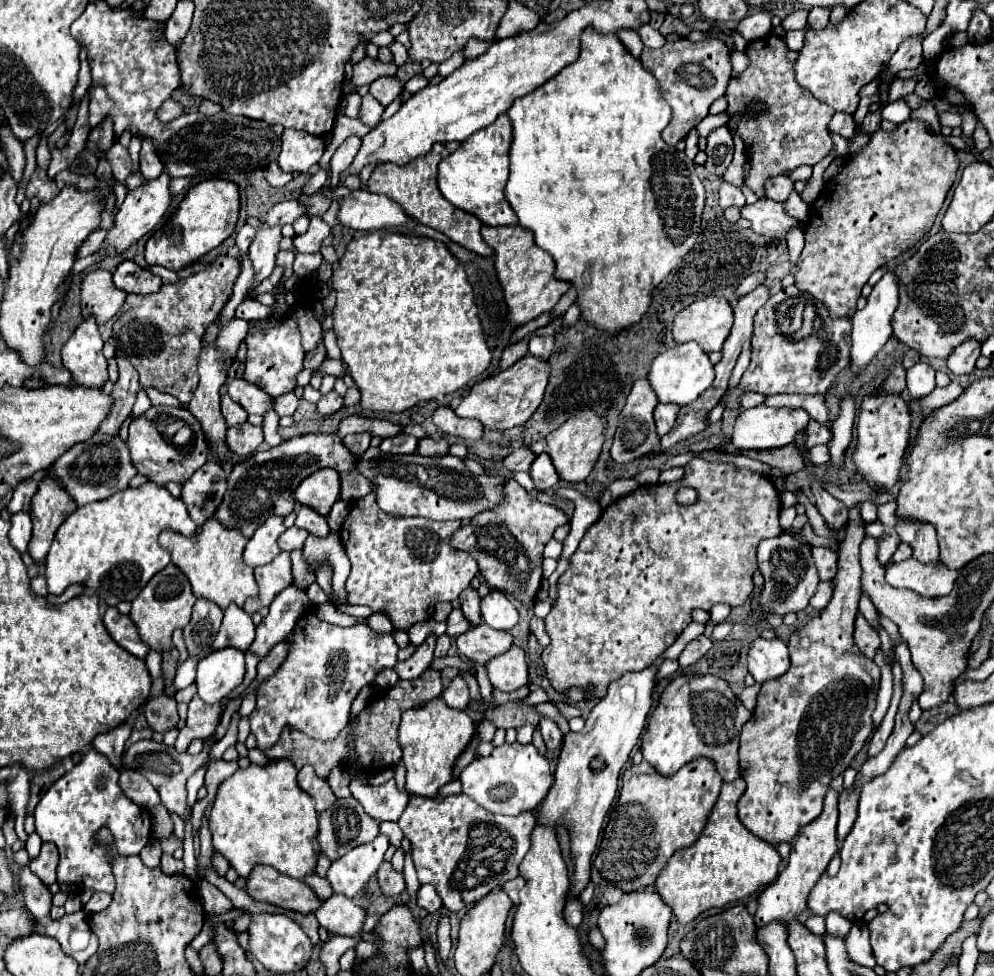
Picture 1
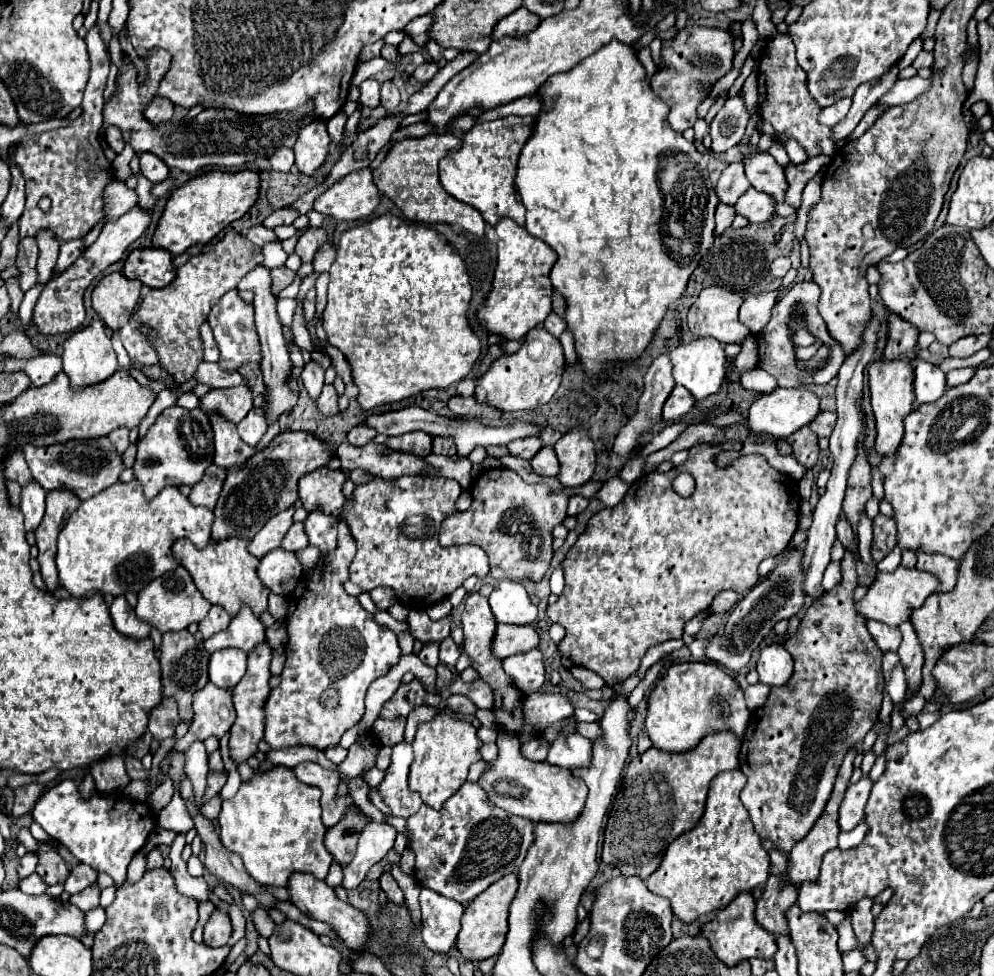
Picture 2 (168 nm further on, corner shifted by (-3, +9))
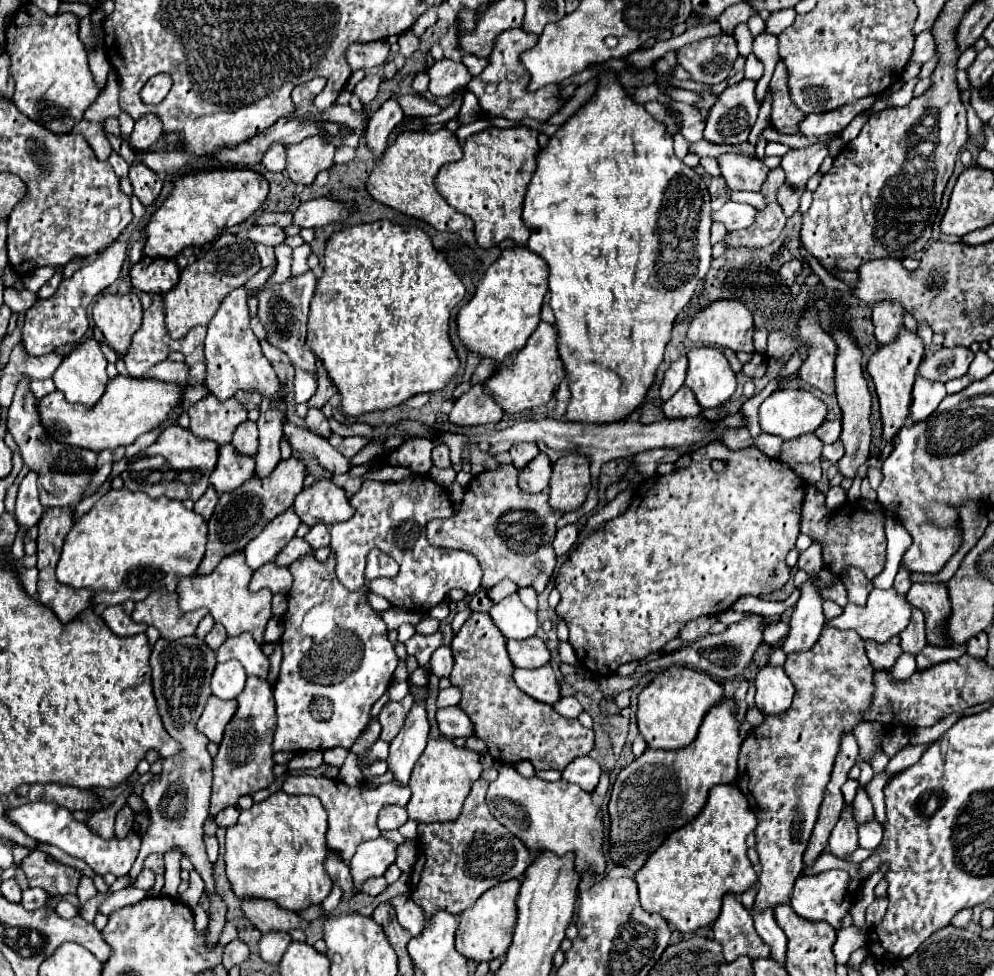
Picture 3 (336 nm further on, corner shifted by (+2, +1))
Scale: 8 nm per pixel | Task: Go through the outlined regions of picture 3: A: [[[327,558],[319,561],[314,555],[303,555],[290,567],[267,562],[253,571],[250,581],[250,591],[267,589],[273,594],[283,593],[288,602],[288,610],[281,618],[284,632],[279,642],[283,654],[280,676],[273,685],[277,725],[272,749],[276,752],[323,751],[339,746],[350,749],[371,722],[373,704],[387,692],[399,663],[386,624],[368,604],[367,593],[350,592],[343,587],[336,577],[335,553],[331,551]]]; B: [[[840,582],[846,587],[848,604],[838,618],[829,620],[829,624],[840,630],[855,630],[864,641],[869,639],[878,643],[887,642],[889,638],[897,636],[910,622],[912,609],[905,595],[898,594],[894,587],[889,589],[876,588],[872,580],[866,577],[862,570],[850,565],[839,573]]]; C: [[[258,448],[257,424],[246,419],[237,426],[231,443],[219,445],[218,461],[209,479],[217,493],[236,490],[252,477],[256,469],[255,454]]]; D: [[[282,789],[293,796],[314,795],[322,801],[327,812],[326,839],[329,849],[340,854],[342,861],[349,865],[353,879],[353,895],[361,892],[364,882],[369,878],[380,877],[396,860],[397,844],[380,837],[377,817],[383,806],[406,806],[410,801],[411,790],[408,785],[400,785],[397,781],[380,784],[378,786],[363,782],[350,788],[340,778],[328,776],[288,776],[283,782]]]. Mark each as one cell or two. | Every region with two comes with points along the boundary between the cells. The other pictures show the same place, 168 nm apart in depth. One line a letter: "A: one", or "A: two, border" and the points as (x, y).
A: two, border (289, 567), (292, 582), (286, 595)
B: two, border (874, 586), (862, 604), (849, 601)
C: two, border (231, 443), (240, 453), (246, 453), (254, 457)
D: two, border (379, 837), (362, 841), (356, 847), (348, 864)

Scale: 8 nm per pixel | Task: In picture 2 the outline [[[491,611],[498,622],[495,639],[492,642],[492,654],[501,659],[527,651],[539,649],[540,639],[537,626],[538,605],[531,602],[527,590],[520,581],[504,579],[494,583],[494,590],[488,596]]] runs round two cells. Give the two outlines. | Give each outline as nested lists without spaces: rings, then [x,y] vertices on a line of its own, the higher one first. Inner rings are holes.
[[[496,581],[492,594],[488,596],[488,602],[498,623],[534,625],[538,620],[538,605],[531,602],[520,581]]]
[[[498,623],[495,639],[492,642],[492,654],[501,659],[527,651],[539,649],[540,639],[537,626],[507,625]]]

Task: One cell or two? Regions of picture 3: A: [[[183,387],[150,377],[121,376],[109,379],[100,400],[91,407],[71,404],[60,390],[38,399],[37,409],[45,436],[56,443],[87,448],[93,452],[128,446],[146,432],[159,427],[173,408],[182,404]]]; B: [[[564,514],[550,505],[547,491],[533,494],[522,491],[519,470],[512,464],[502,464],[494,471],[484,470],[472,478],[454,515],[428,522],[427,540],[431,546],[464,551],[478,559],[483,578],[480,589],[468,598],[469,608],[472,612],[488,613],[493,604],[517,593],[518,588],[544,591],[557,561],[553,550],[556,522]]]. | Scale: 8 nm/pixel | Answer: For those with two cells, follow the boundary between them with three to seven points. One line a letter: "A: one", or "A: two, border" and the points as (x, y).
A: one
B: two, border (480, 587), (490, 587), (505, 578), (510, 579), (518, 587)

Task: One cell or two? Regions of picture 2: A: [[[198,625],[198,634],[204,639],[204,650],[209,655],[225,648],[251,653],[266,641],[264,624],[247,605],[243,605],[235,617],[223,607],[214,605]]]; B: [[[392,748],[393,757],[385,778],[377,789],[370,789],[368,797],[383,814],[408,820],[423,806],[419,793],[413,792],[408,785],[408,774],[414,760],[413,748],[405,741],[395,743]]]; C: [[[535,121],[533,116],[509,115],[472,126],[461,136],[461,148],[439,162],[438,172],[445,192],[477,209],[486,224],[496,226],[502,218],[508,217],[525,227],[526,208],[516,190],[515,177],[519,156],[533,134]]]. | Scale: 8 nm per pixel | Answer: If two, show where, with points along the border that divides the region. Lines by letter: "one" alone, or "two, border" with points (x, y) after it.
A: two, border (232, 617), (225, 629), (204, 639)
B: two, border (377, 788), (382, 800), (392, 814)
C: one

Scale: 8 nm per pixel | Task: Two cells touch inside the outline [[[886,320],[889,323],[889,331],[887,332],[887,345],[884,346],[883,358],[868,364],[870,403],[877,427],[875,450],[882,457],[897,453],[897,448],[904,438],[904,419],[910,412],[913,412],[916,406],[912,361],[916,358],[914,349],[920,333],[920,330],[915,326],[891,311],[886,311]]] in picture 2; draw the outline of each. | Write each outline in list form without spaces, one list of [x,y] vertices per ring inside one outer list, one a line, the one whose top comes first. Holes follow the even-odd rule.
[[[886,311],[886,320],[889,323],[889,331],[887,332],[887,345],[884,346],[884,360],[907,357],[913,361],[916,358],[914,349],[920,330],[891,311]]]
[[[900,357],[890,361],[879,359],[877,362],[869,363],[868,368],[870,403],[877,427],[875,450],[882,457],[895,455],[904,438],[904,419],[916,406],[914,367],[910,358]]]

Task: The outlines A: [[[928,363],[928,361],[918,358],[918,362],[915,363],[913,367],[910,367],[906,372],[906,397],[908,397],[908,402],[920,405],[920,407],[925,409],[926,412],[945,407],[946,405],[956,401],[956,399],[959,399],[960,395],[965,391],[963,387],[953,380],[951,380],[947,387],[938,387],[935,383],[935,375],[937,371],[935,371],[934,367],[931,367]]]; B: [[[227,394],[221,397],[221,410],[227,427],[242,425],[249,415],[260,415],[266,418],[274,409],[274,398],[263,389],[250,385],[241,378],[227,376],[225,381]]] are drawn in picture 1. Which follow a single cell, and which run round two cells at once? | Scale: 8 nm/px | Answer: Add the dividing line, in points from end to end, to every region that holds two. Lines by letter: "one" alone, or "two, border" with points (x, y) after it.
A: two, border (936, 385), (923, 397), (908, 398)
B: two, border (227, 394), (238, 403), (249, 414)

